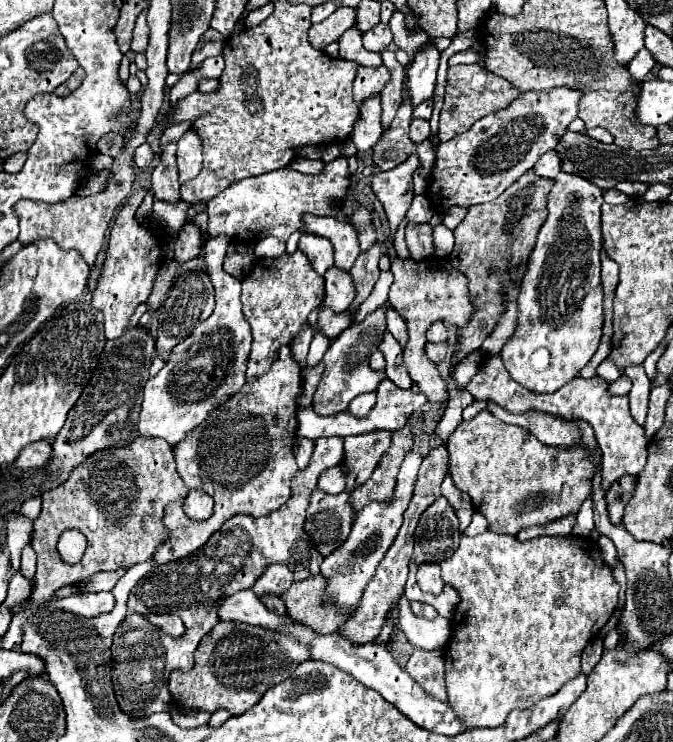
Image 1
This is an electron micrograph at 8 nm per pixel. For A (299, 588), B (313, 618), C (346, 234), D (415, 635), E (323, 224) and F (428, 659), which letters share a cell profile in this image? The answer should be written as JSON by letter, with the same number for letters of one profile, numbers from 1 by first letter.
{"A":1,"B":1,"C":2,"D":3,"E":2,"F":4}

